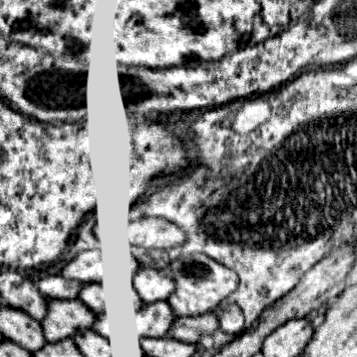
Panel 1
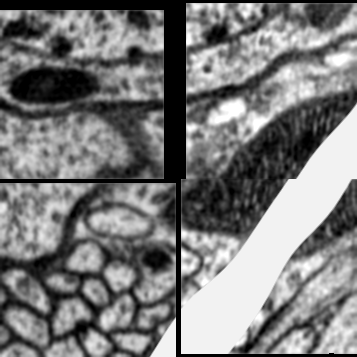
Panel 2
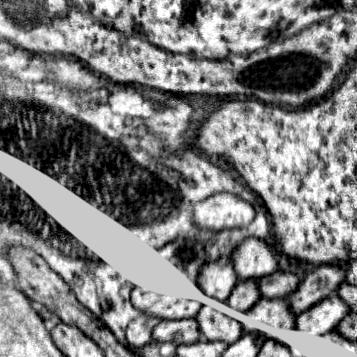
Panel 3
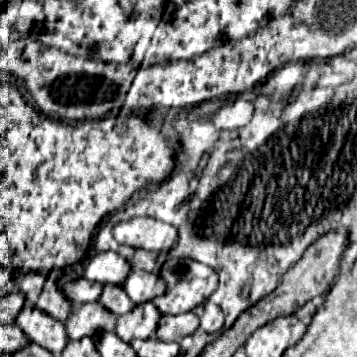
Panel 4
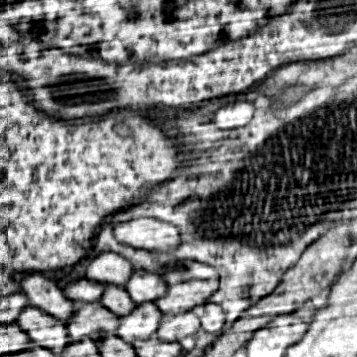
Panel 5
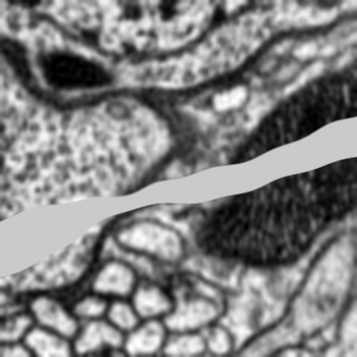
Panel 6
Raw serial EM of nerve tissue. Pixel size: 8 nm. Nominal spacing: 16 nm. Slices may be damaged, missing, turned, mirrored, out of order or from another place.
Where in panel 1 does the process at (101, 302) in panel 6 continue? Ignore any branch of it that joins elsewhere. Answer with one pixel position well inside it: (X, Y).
(56, 287)

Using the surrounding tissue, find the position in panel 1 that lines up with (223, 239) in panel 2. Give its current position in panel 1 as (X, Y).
(257, 254)

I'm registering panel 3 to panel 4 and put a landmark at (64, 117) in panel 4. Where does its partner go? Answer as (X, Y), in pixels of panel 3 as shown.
(300, 102)

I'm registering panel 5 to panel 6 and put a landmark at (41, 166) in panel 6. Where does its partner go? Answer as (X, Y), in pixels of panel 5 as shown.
(45, 180)

